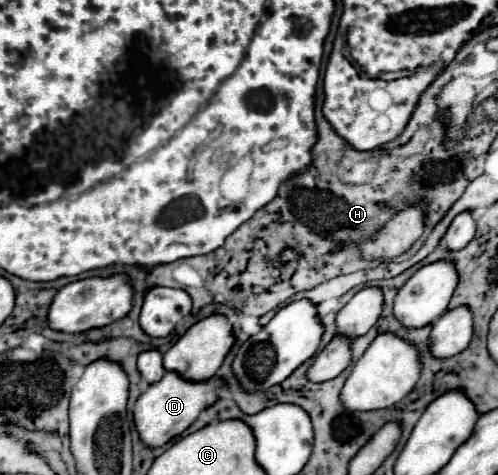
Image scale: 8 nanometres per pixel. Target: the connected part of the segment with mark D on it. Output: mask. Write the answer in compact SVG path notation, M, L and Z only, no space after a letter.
M166 373L158 383L150 385L134 405L134 425L142 443L146 447L162 447L170 439L178 437L198 419L198 413L202 409L210 407L218 399L216 389L220 383L222 383L220 379L206 383L190 383L174 373Z

